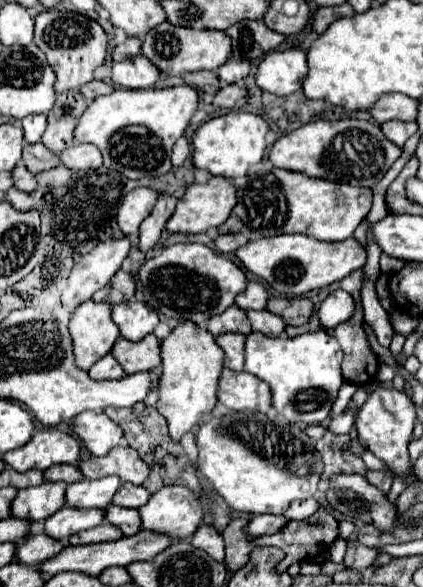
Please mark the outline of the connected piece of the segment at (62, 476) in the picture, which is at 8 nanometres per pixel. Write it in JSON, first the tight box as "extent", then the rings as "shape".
{"extent":[44,464,82,482],"shape":[[[58,464],[58,466],[50,466],[48,470],[44,470],[44,480],[46,482],[78,482],[82,480],[82,474],[78,468],[70,466],[70,464]]]}

